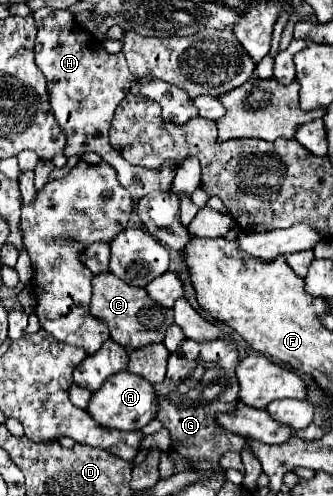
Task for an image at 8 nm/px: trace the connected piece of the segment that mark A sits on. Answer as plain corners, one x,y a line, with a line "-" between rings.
129,370
117,372
113,376
109,376
109,380
105,380
105,384
97,392
91,394
87,412
89,412
89,416
93,416
93,420
97,420
97,424
101,424
105,428
115,428
115,430
125,430
125,432
141,430
157,414
155,390
147,380
143,380
141,376
137,376

